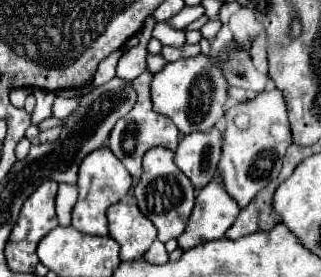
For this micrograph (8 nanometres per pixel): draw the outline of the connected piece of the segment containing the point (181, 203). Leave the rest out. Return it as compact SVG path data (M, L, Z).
M149 148L143 156L143 174L137 186L133 188L139 210L155 224L159 230L159 240L167 242L171 238L177 238L185 230L185 222L191 216L193 204L195 204L195 190L193 184L183 176L183 172L177 166L161 166L161 154L157 154L157 148Z

